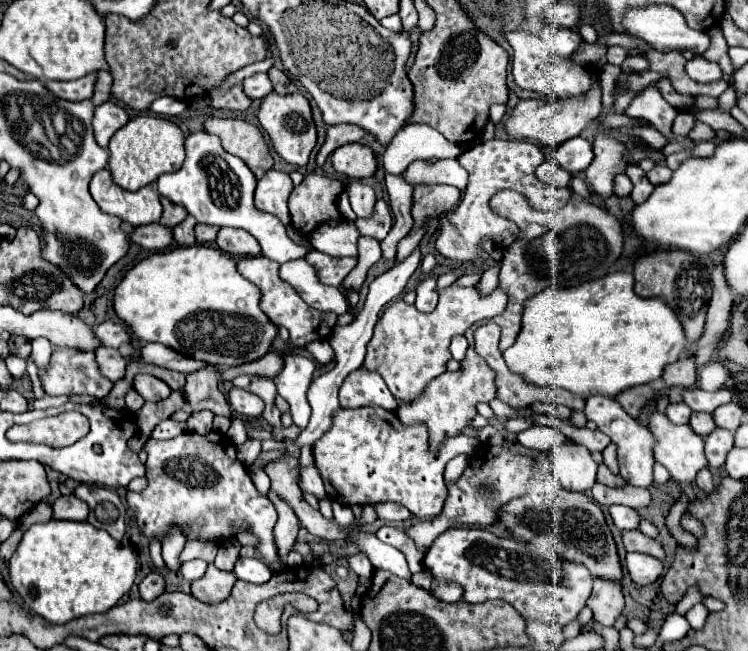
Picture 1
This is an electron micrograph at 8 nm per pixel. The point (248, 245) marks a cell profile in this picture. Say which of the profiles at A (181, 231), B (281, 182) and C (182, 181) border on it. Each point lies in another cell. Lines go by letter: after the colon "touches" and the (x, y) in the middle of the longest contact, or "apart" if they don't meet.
A: apart
B: apart
C: touches (245, 231)

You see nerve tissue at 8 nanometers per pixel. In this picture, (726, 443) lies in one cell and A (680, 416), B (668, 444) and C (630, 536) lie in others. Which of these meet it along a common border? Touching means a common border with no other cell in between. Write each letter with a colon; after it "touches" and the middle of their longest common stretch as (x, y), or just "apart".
A: apart
B: touches (704, 453)
C: apart

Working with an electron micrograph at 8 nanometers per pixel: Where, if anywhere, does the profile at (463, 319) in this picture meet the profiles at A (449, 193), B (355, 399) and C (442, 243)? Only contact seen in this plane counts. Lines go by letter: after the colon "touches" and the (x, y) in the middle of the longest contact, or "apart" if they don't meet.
A: apart
B: touches (383, 381)
C: apart

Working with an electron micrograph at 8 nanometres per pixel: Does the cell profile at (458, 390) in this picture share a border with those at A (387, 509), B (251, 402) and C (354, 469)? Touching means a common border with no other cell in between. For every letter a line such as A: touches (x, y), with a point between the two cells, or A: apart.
A: apart
B: apart
C: touches (427, 431)

